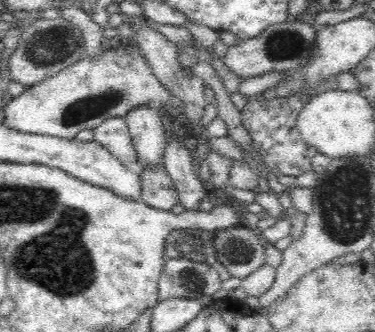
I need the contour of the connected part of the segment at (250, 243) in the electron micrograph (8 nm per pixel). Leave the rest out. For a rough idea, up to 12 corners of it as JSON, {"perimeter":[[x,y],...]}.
{"perimeter":[[255,230],[215,233],[218,263],[239,280],[267,265]]}

